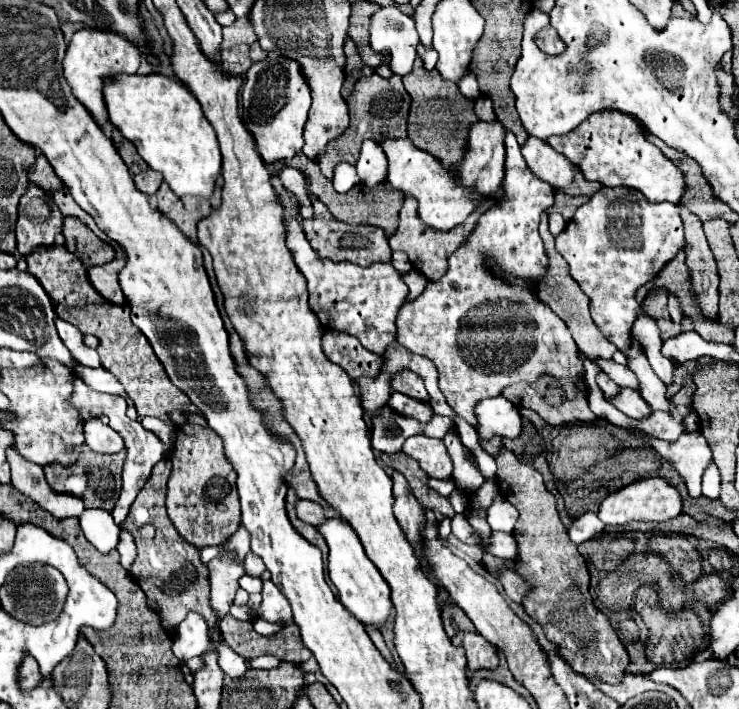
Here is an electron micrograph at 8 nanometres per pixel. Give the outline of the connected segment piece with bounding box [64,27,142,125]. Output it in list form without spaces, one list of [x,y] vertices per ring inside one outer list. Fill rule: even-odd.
[[[78,29],[66,49],[64,57],[64,75],[70,81],[72,93],[90,109],[94,121],[98,125],[106,125],[106,105],[102,101],[102,85],[104,77],[114,73],[136,73],[142,61],[142,53],[138,45],[128,41],[126,37],[112,33],[112,31],[100,31],[100,29]]]

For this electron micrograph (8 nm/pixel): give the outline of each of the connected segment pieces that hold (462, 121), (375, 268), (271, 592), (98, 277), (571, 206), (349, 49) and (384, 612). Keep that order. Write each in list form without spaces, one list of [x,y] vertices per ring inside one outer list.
[[[422,59],[414,63],[414,71],[404,77],[404,87],[412,97],[410,117],[408,117],[408,139],[418,147],[436,157],[444,167],[458,167],[464,159],[466,137],[470,125],[478,123],[478,115],[474,113],[474,101],[458,93],[458,87],[452,81],[440,77],[440,73],[426,71],[422,67]]]
[[[286,189],[280,191],[280,203],[284,207],[284,223],[288,229],[288,249],[294,255],[296,267],[308,281],[308,293],[310,293],[310,307],[322,321],[326,329],[336,329],[354,335],[368,351],[382,355],[386,351],[386,345],[396,339],[396,315],[398,309],[404,305],[406,299],[406,285],[402,281],[400,273],[408,273],[414,267],[410,265],[410,259],[402,251],[392,253],[392,265],[390,263],[376,263],[370,267],[360,267],[354,263],[332,263],[332,261],[318,261],[316,253],[310,249],[310,243],[306,241],[300,223],[296,221],[298,205]]]
[[[264,581],[262,589],[262,605],[258,609],[258,615],[264,621],[278,623],[278,625],[288,625],[292,619],[292,609],[286,597],[280,593],[280,589],[272,581]]]
[[[114,259],[106,265],[100,267],[90,267],[86,271],[90,285],[102,293],[102,297],[114,305],[122,305],[124,297],[122,297],[122,289],[118,289],[118,269],[124,265],[124,259]]]
[[[556,191],[554,199],[556,199],[556,201],[554,201],[552,209],[558,209],[558,213],[560,213],[566,221],[570,221],[570,217],[574,215],[574,211],[576,211],[580,205],[584,205],[590,197],[586,197],[586,195],[580,195],[580,197],[570,197],[570,195],[562,193],[562,191]]]
[[[346,39],[344,41],[344,55],[346,55],[346,65],[344,65],[344,73],[346,73],[346,81],[344,81],[344,87],[342,87],[342,97],[346,99],[354,87],[354,83],[362,77],[362,69],[364,69],[364,63],[358,55],[358,49],[354,45],[352,39]]]
[[[326,517],[324,523],[316,525],[316,531],[324,537],[324,541],[330,549],[330,553],[328,553],[328,575],[330,575],[330,581],[338,589],[342,605],[346,605],[346,609],[350,613],[354,613],[354,617],[358,617],[360,623],[370,623],[374,627],[382,627],[386,617],[392,611],[390,587],[386,585],[382,575],[378,573],[376,565],[366,557],[356,531],[350,529],[350,523],[346,523],[340,517]]]

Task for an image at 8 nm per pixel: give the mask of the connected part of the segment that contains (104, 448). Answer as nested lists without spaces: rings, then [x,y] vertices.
[[[90,419],[84,423],[84,437],[86,437],[86,445],[94,453],[112,455],[124,447],[122,437],[118,437],[118,433],[110,429],[106,423],[102,423],[100,419]]]

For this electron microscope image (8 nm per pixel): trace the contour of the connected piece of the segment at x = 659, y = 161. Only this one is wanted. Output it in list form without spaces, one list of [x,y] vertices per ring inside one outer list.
[[[610,111],[592,113],[586,121],[582,121],[582,125],[578,125],[578,129],[562,137],[550,137],[548,143],[554,151],[574,163],[588,181],[602,183],[604,187],[632,187],[642,191],[654,203],[678,203],[684,195],[684,175],[662,155],[656,145],[646,139],[644,129],[628,115]]]

